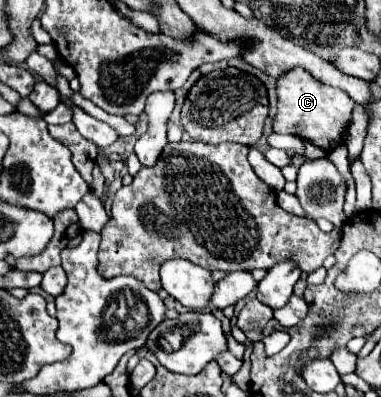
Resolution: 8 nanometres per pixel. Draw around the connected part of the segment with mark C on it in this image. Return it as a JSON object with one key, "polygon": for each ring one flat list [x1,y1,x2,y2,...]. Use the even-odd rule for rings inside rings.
{"polygon":[[295,68,287,70,287,74,281,74,277,78,277,98,279,104,277,104,277,114,273,118,273,132,301,134,323,148,335,148,341,144,341,134,351,122,351,112,355,106,349,94,325,86,323,82,317,82,307,70]]}

